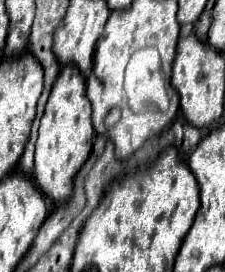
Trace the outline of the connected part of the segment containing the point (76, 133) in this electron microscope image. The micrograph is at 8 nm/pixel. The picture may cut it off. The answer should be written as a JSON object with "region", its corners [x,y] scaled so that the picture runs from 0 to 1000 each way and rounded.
{"region":[[[284,243],[222,338],[160,515],[151,654],[187,713],[204,713],[249,750],[293,750],[311,735],[329,699],[329,647],[391,588],[418,500],[427,485],[409,471],[409,382],[382,360],[382,294],[347,250]]]}

